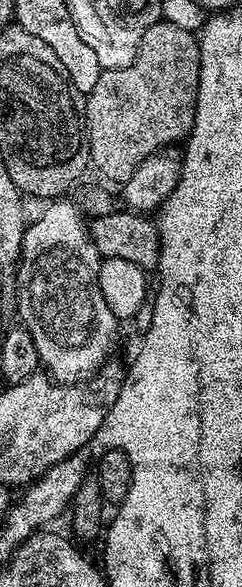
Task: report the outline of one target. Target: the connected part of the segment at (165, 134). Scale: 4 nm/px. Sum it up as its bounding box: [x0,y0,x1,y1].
[84,20,200,184]

